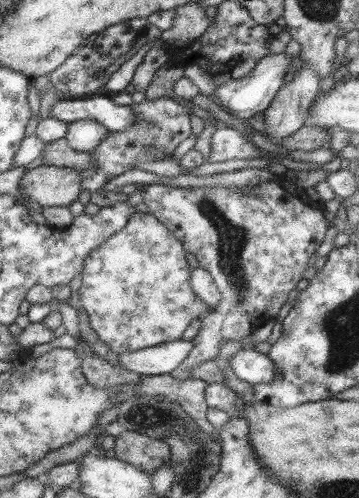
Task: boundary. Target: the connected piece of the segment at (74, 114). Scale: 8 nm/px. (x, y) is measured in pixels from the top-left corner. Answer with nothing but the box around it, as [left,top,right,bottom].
[49,93,136,132]

